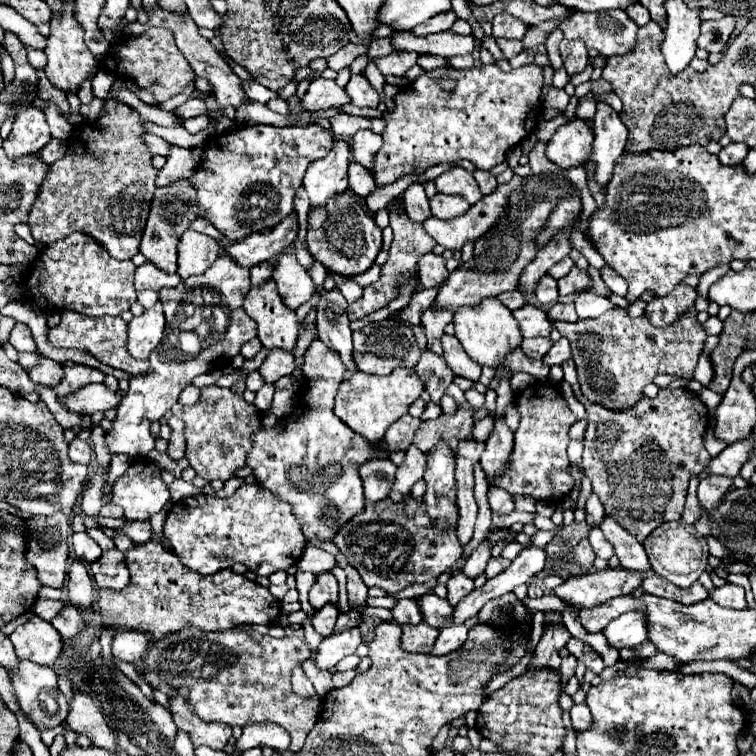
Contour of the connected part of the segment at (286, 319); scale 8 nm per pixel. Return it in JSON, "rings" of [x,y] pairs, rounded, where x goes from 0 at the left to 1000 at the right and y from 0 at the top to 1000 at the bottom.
{"rings":[[[356,370],[348,381],[332,381],[324,392],[324,413],[343,431],[343,450],[351,460],[372,460],[388,466],[393,455],[396,423],[393,415],[369,397],[364,373]]]}

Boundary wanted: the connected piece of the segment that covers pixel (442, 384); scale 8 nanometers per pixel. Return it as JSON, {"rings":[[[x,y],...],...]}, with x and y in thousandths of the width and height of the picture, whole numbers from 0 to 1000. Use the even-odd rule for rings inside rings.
{"rings":[[[567,460],[557,468],[554,474],[554,481],[552,481],[552,495],[554,500],[562,505],[562,516],[567,519],[570,529],[575,534],[583,532],[591,511],[599,505],[599,497],[597,495],[597,487],[589,481],[589,476],[583,471],[575,471]]]}

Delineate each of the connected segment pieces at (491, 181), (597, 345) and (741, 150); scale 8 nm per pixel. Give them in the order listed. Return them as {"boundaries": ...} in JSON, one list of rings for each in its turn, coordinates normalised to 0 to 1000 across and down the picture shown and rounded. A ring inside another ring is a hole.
{"boundaries":[[[[631,222],[631,225],[626,225],[626,233],[628,233],[628,238],[631,238],[631,243],[634,243],[634,251],[636,251],[639,259],[655,254],[657,238],[655,238],[644,225],[634,225],[634,222]]],[[[811,407],[808,413],[800,413],[798,418],[787,423],[766,423],[761,429],[753,426],[734,426],[726,423],[731,434],[742,439],[755,452],[755,468],[758,479],[763,484],[763,503],[769,511],[769,519],[774,526],[784,534],[795,534],[806,542],[829,542],[835,534],[851,526],[851,511],[861,508],[864,500],[880,489],[893,489],[888,495],[896,495],[896,489],[909,489],[909,500],[917,500],[917,489],[922,484],[922,474],[930,463],[930,452],[935,447],[930,431],[922,426],[922,413],[914,410],[903,415],[893,429],[885,434],[861,434],[856,429],[856,421],[835,421],[827,407]]],[[[967,188],[964,193],[954,196],[954,201],[948,204],[948,209],[956,214],[956,217],[964,217],[964,220],[975,220],[983,214],[983,209],[988,206],[991,196],[985,190],[975,190],[975,188]]]]}

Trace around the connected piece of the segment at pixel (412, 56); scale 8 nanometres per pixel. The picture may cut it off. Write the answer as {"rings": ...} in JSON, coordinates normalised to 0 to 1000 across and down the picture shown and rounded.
{"rings":[[[517,69],[515,74],[496,77],[493,82],[507,101],[512,101],[512,98],[536,101],[536,95],[552,82],[552,74],[554,71],[549,71],[549,69]]]}

